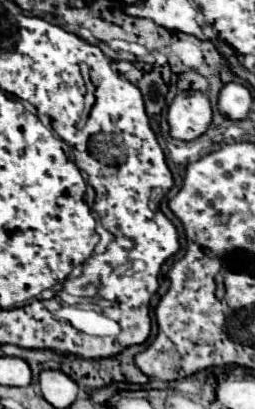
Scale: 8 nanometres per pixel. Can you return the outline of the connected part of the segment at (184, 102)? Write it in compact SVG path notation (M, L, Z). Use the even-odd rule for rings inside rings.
M180 91L168 107L170 135L180 141L192 141L200 137L212 121L210 99L202 91Z

